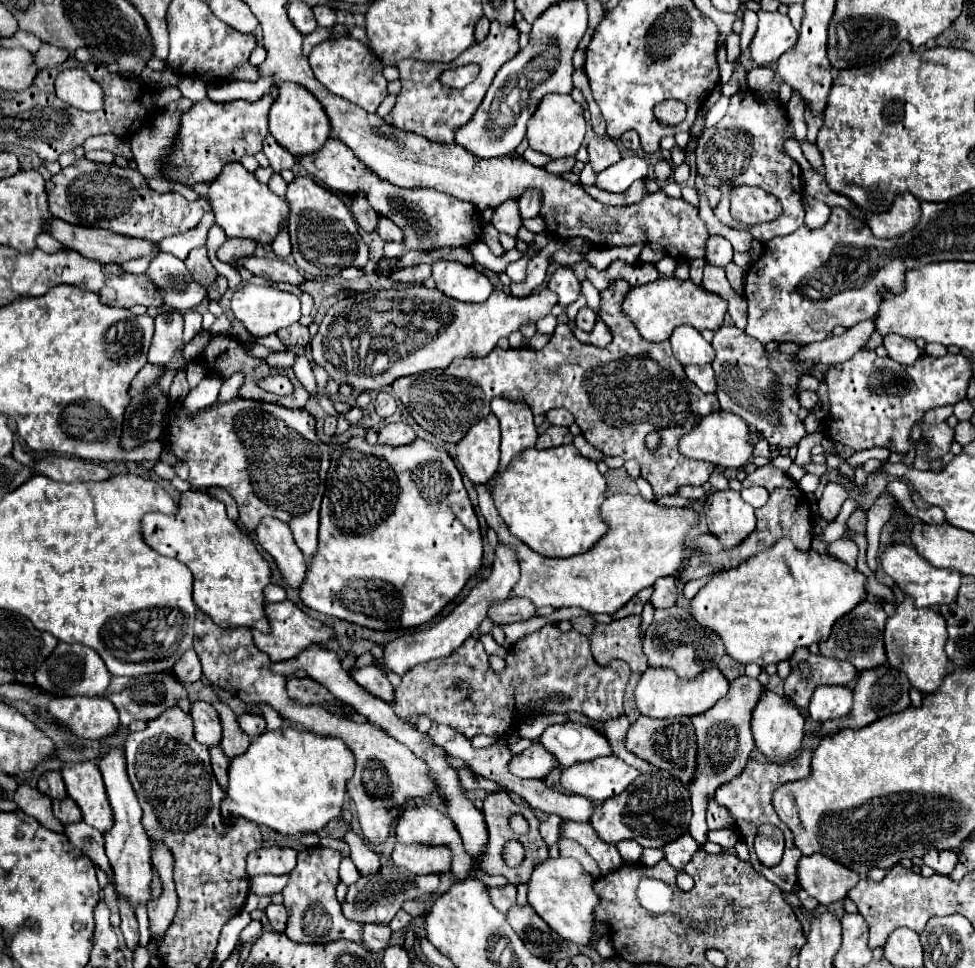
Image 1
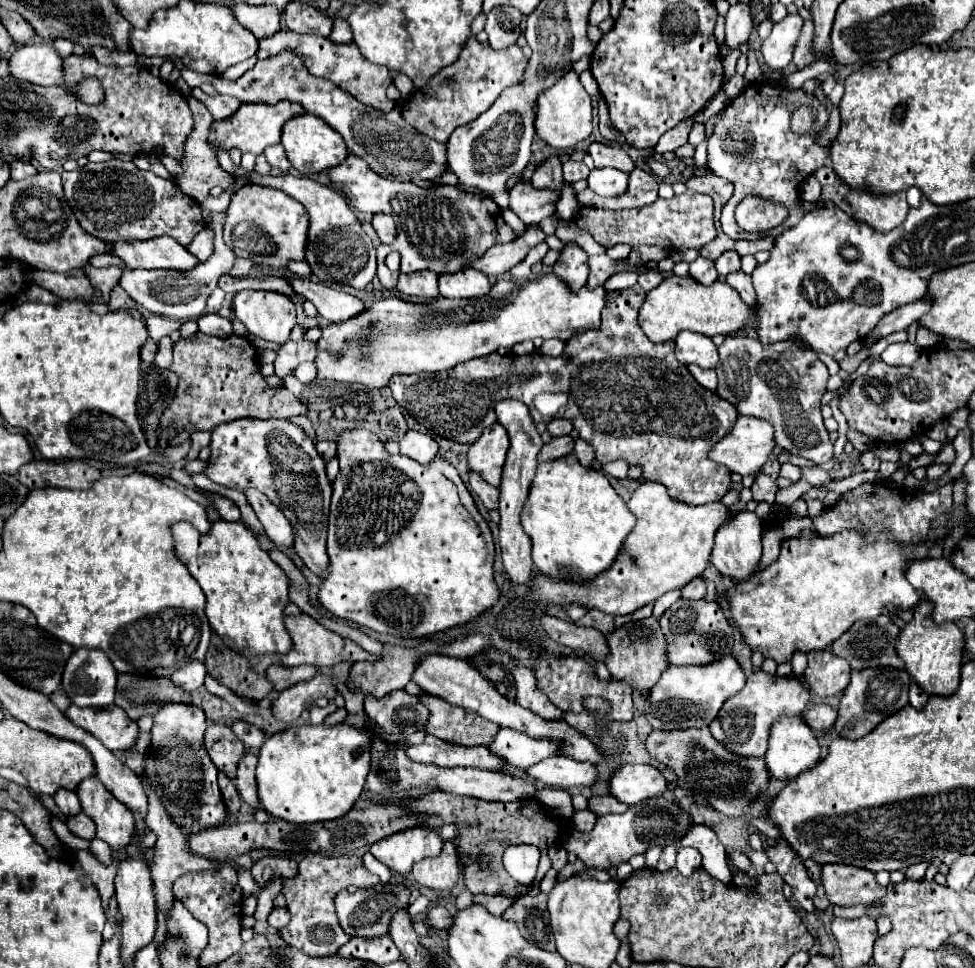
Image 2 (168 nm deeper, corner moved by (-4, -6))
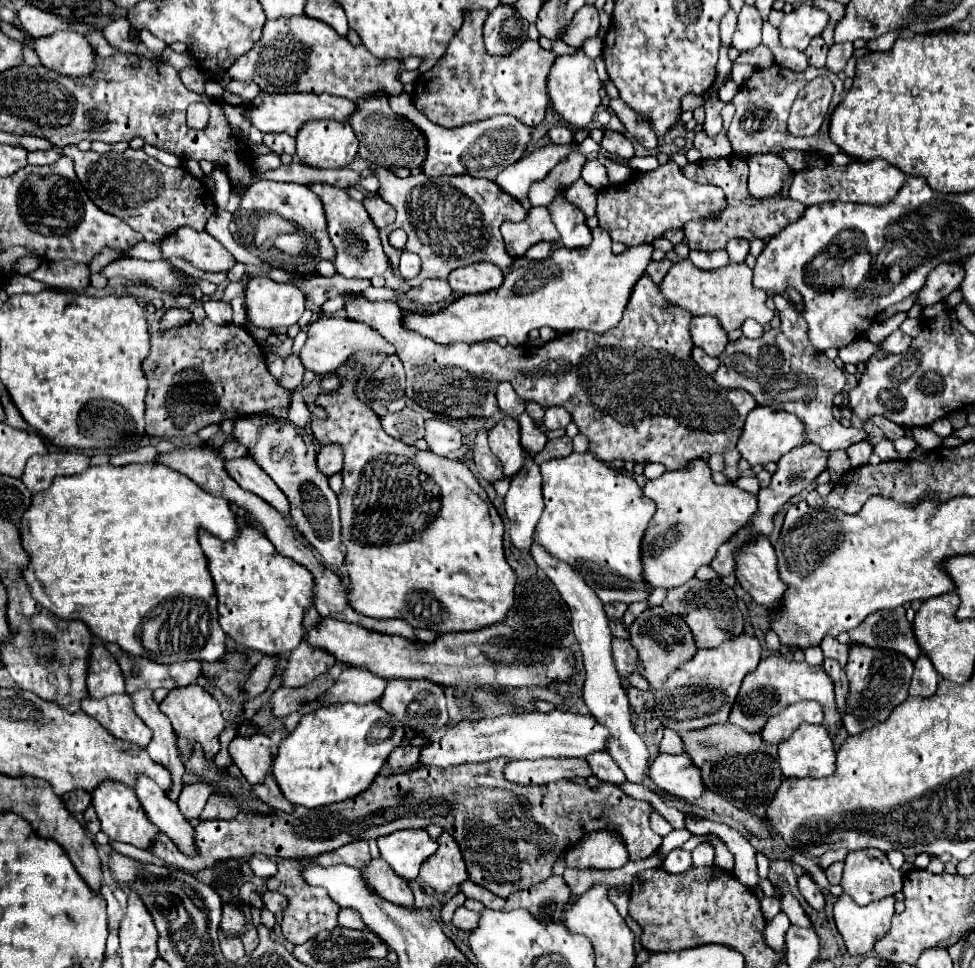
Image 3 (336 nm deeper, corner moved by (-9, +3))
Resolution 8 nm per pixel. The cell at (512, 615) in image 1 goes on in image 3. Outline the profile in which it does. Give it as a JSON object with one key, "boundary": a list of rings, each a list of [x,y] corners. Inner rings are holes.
{"boundary":[[[613,638],[613,658],[621,678],[627,678],[637,672],[637,652],[627,640]]]}

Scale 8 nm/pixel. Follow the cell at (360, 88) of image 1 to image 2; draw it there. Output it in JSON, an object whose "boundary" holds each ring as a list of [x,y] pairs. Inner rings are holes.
{"boundary":[[[278,31],[276,35],[260,41],[256,57],[266,59],[266,57],[272,57],[272,55],[284,51],[284,49],[294,49],[296,55],[302,55],[302,61],[312,75],[330,79],[334,85],[338,85],[340,89],[344,89],[346,93],[356,97],[360,103],[374,107],[374,109],[380,109],[382,113],[388,113],[388,111],[394,109],[396,103],[386,97],[386,89],[392,83],[388,69],[384,69],[382,65],[372,65],[370,61],[364,61],[364,55],[360,53],[360,49],[356,49],[356,43],[338,45],[338,43],[328,41],[326,37],[298,35],[298,33],[292,33],[292,31]]]}

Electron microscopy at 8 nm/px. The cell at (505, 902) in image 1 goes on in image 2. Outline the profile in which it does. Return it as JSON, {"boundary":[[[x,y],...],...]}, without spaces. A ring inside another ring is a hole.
{"boundary":[[[474,895],[474,903],[484,905],[492,915],[502,915],[512,903],[516,901],[516,897],[500,897],[500,895]]]}

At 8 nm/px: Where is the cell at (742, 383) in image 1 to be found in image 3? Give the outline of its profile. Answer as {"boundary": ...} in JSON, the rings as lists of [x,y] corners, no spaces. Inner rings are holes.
{"boundary":[[[777,294],[775,302],[779,304],[781,326],[765,332],[757,340],[749,340],[741,336],[735,342],[729,342],[727,348],[719,356],[719,368],[713,374],[715,382],[721,388],[741,388],[747,390],[757,404],[771,406],[777,410],[791,412],[805,422],[807,440],[821,446],[823,450],[839,450],[849,448],[855,442],[867,440],[865,430],[845,428],[839,420],[833,418],[833,398],[845,386],[845,372],[835,366],[823,352],[813,348],[807,338],[807,324],[799,310],[791,306],[791,302]]]}

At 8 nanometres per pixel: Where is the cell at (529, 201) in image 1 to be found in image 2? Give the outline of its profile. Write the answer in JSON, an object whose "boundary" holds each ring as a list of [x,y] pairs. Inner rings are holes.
{"boundary":[[[550,155],[544,165],[540,165],[536,169],[536,173],[532,175],[530,183],[532,187],[536,189],[552,189],[552,191],[558,191],[560,189],[560,183],[562,183],[562,163],[558,159],[558,155]]]}

